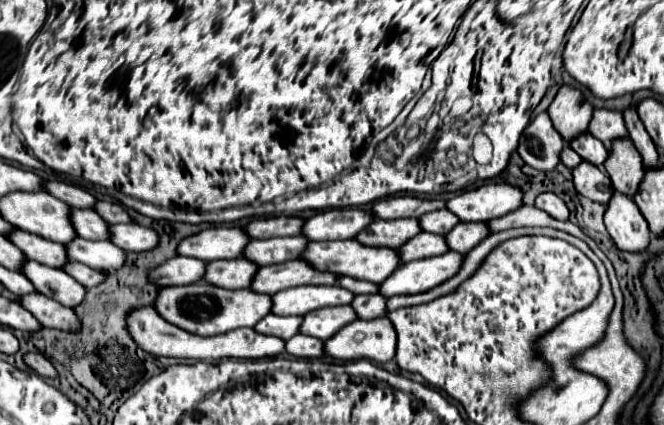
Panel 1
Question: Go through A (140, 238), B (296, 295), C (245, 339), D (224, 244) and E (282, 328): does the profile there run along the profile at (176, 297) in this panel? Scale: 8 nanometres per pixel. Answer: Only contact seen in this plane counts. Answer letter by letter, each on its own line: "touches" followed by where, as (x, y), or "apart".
A: apart
B: touches (272, 304)
C: touches (193, 333)
D: apart
E: touches (262, 318)

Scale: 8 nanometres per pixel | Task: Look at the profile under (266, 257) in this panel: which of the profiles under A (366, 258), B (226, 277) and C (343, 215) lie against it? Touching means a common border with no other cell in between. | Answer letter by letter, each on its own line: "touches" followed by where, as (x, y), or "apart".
A: touches (304, 248)
B: touches (251, 259)
C: touches (305, 237)

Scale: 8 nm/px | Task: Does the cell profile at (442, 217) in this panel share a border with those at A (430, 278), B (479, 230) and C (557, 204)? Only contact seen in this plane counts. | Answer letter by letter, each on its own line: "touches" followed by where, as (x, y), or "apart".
A: apart
B: touches (452, 228)
C: apart

